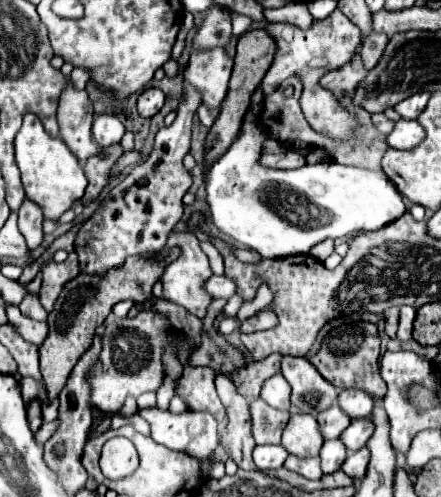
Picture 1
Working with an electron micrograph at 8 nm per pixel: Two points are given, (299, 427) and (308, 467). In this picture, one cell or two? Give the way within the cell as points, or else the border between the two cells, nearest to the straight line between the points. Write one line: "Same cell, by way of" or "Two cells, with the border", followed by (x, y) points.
Two cells, with the border (289, 455), (299, 456), (300, 458), (314, 457), (319, 455)

